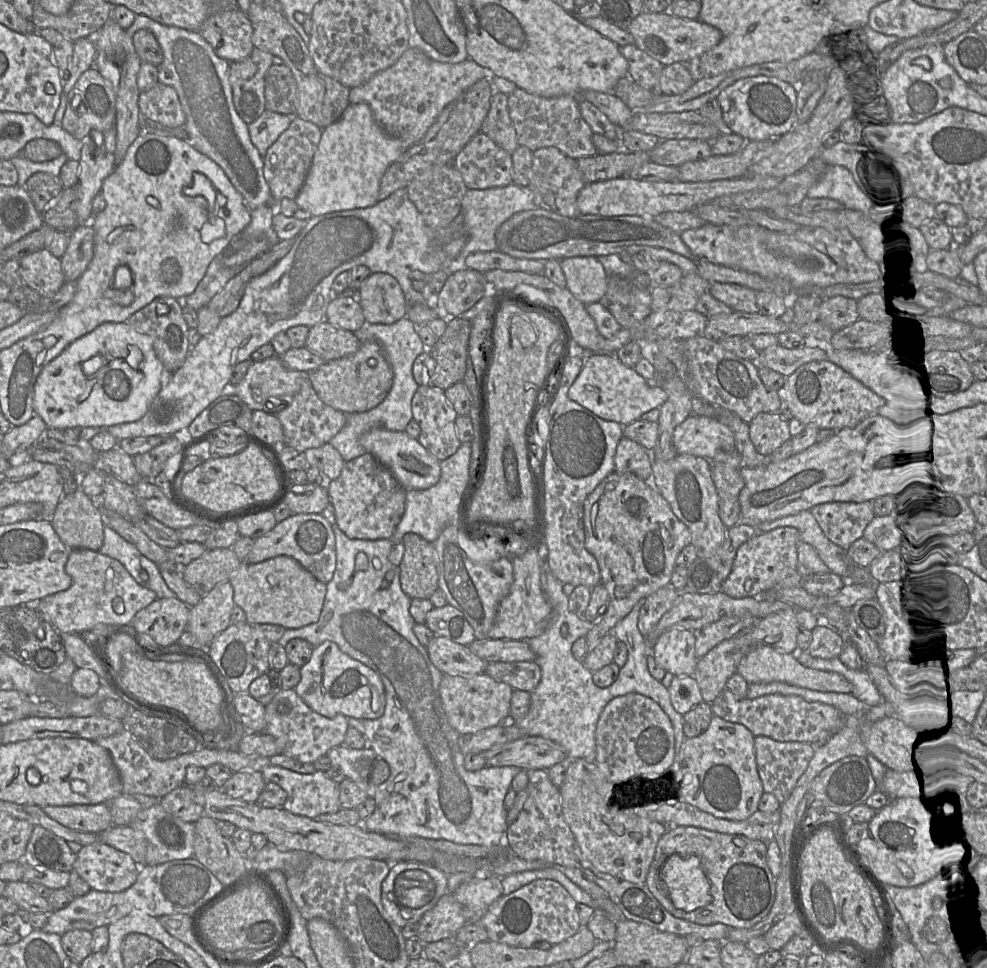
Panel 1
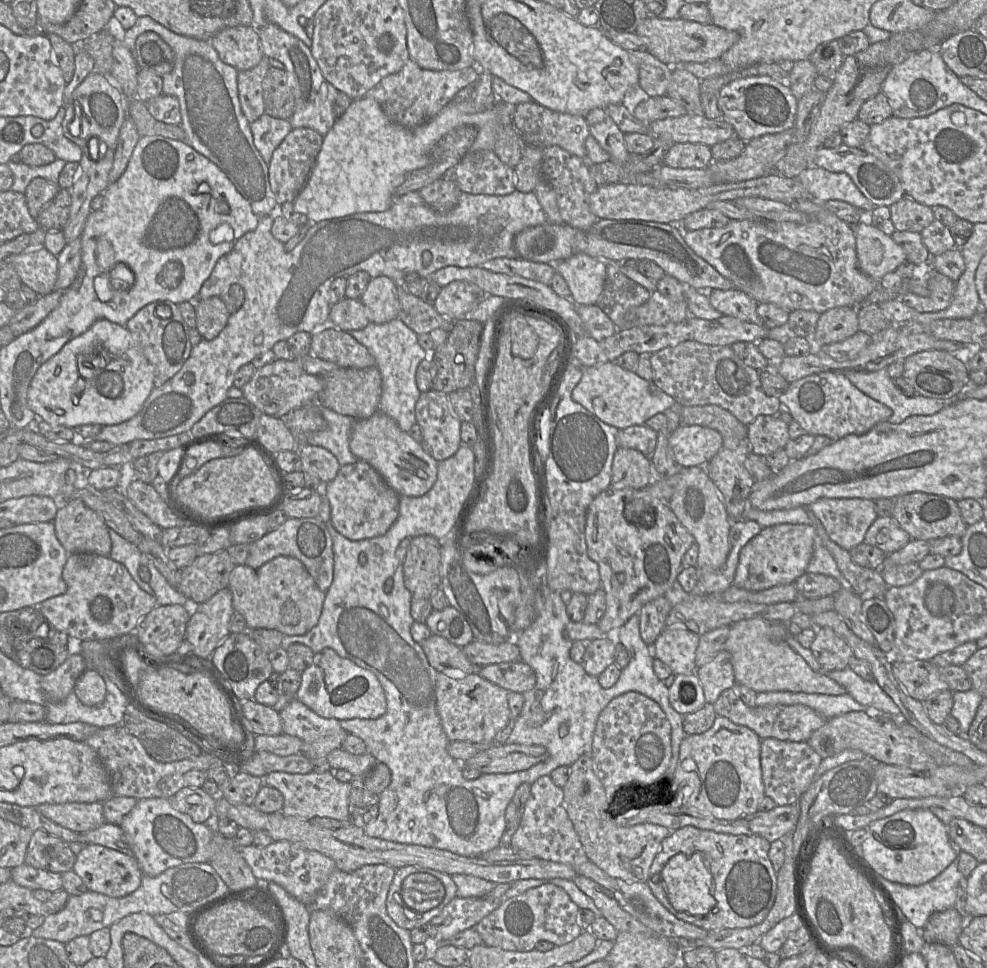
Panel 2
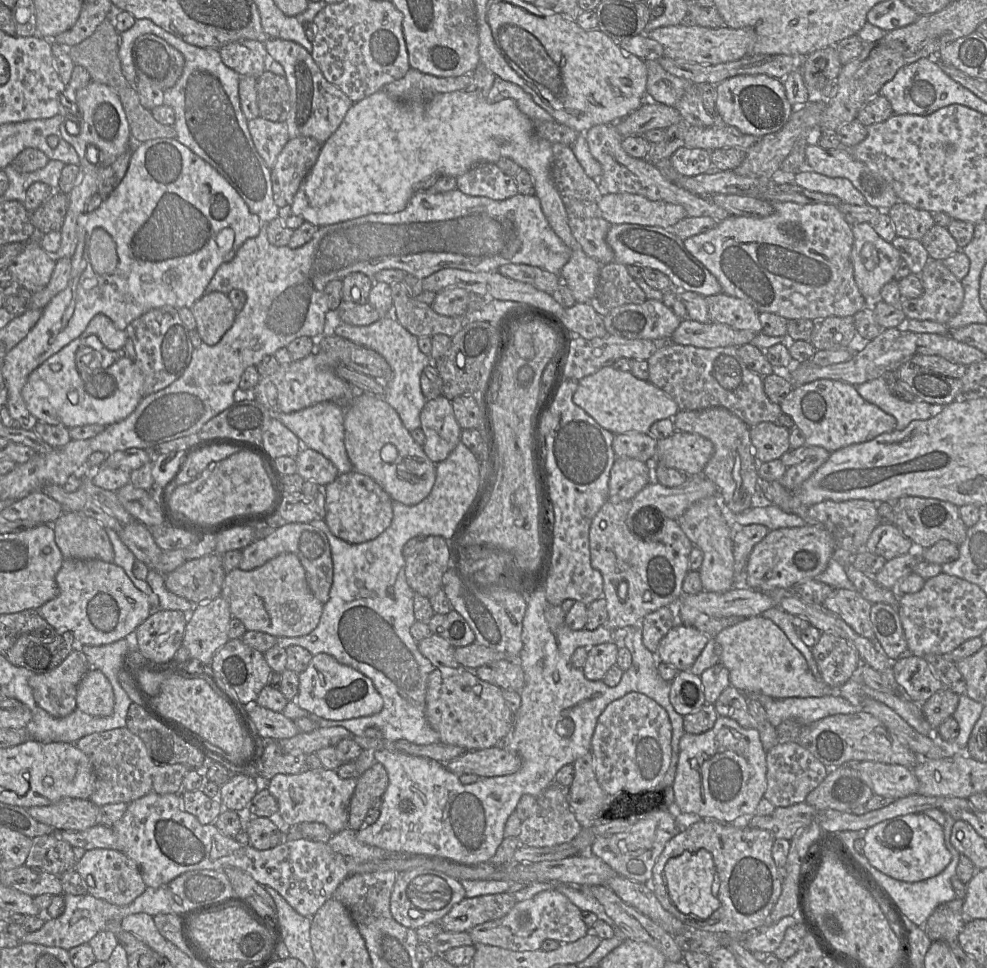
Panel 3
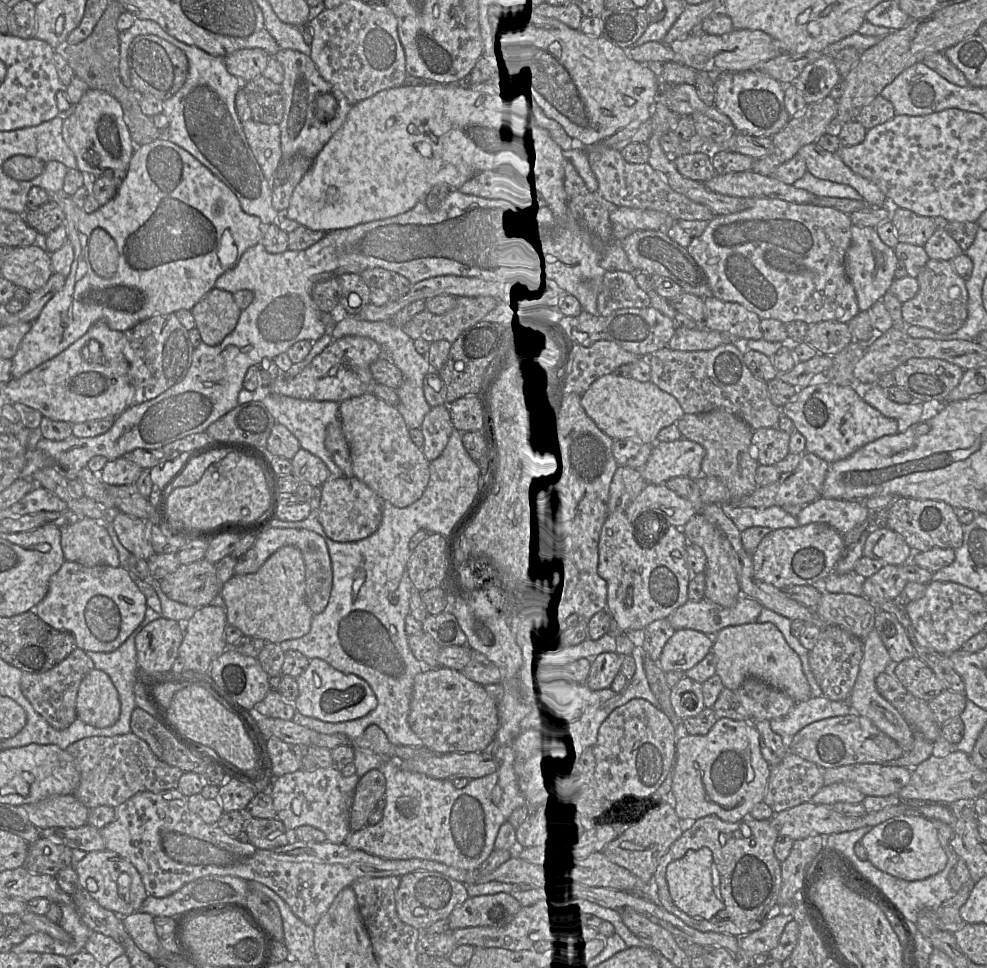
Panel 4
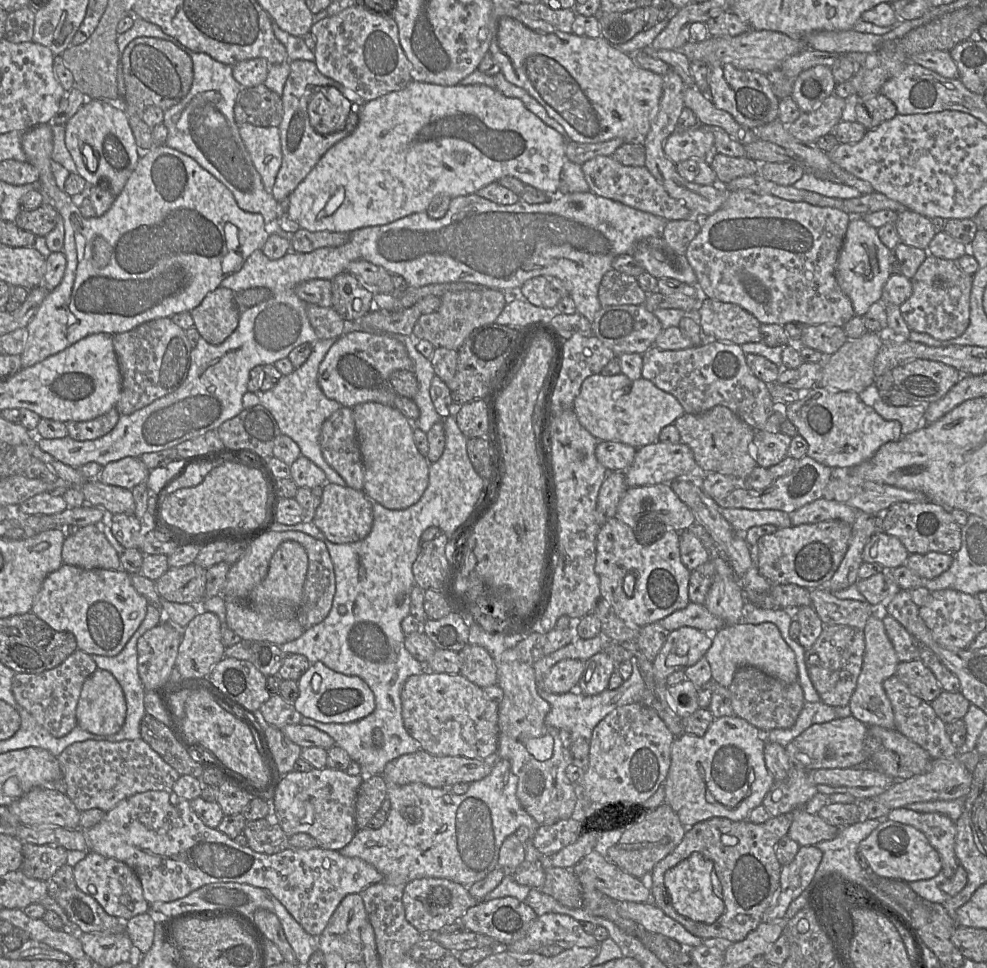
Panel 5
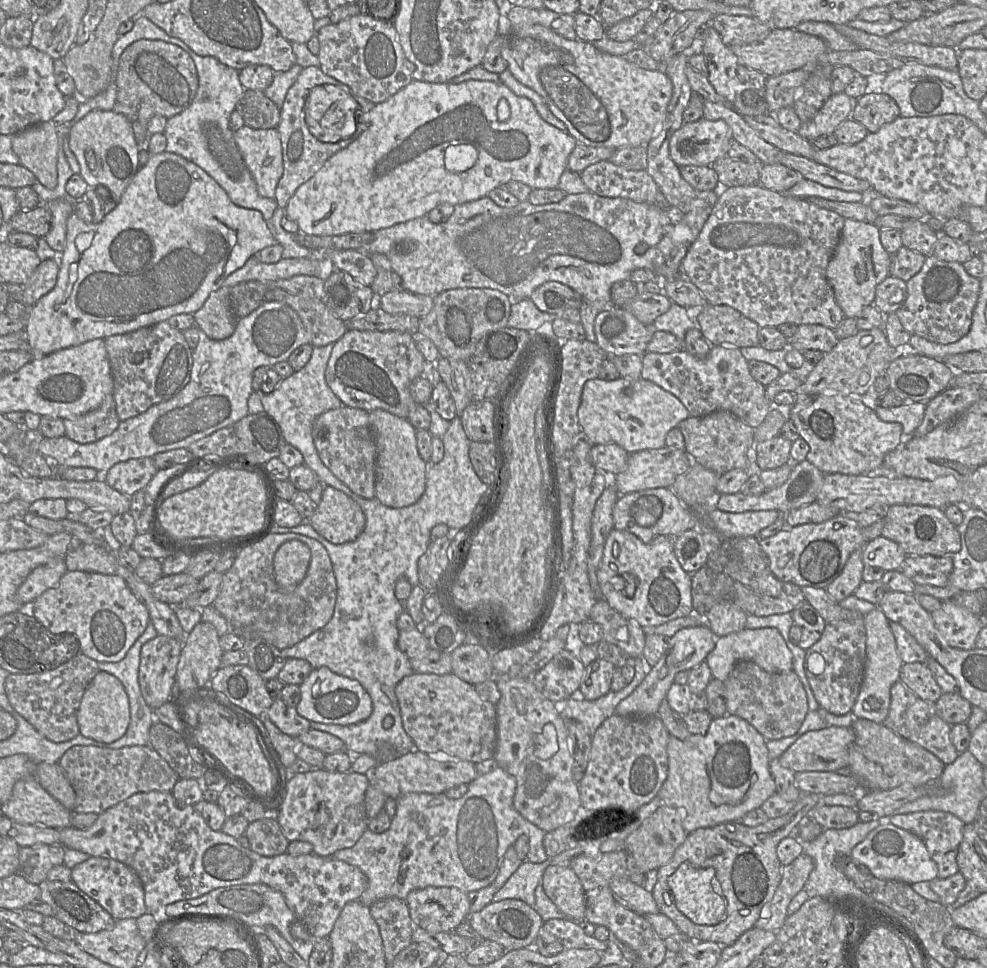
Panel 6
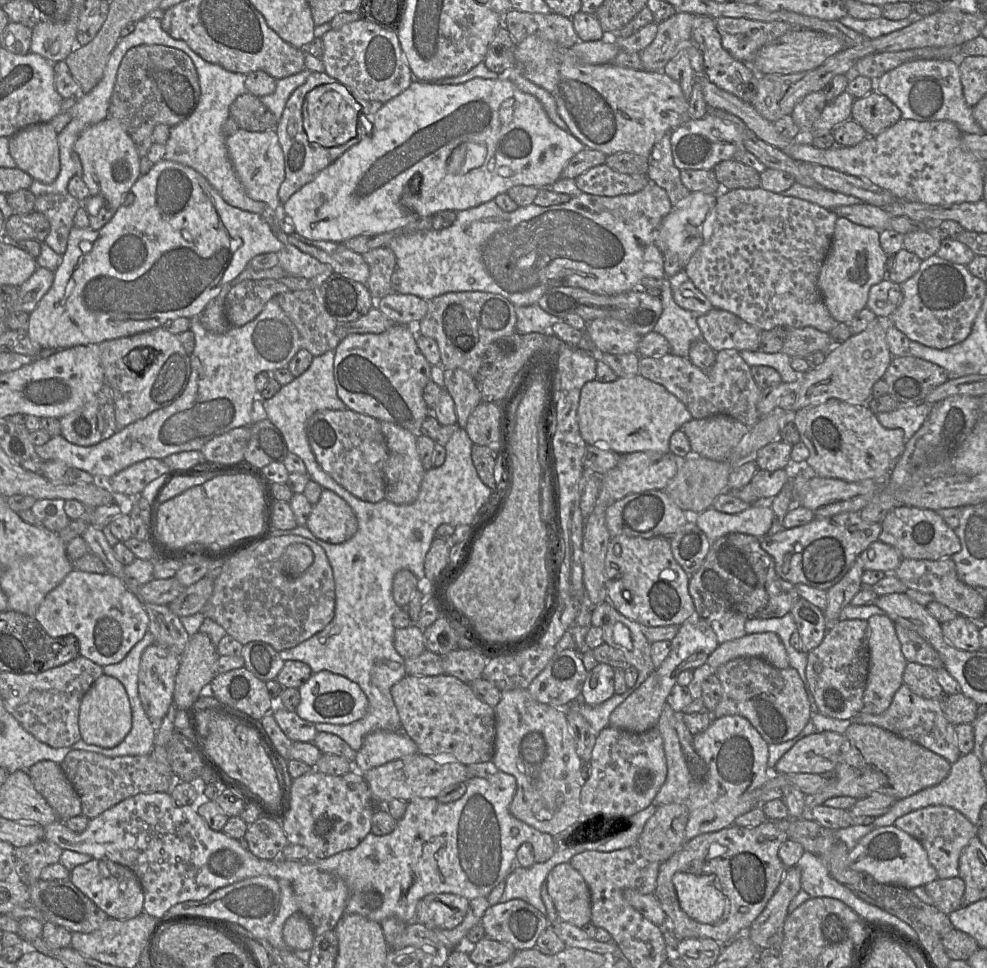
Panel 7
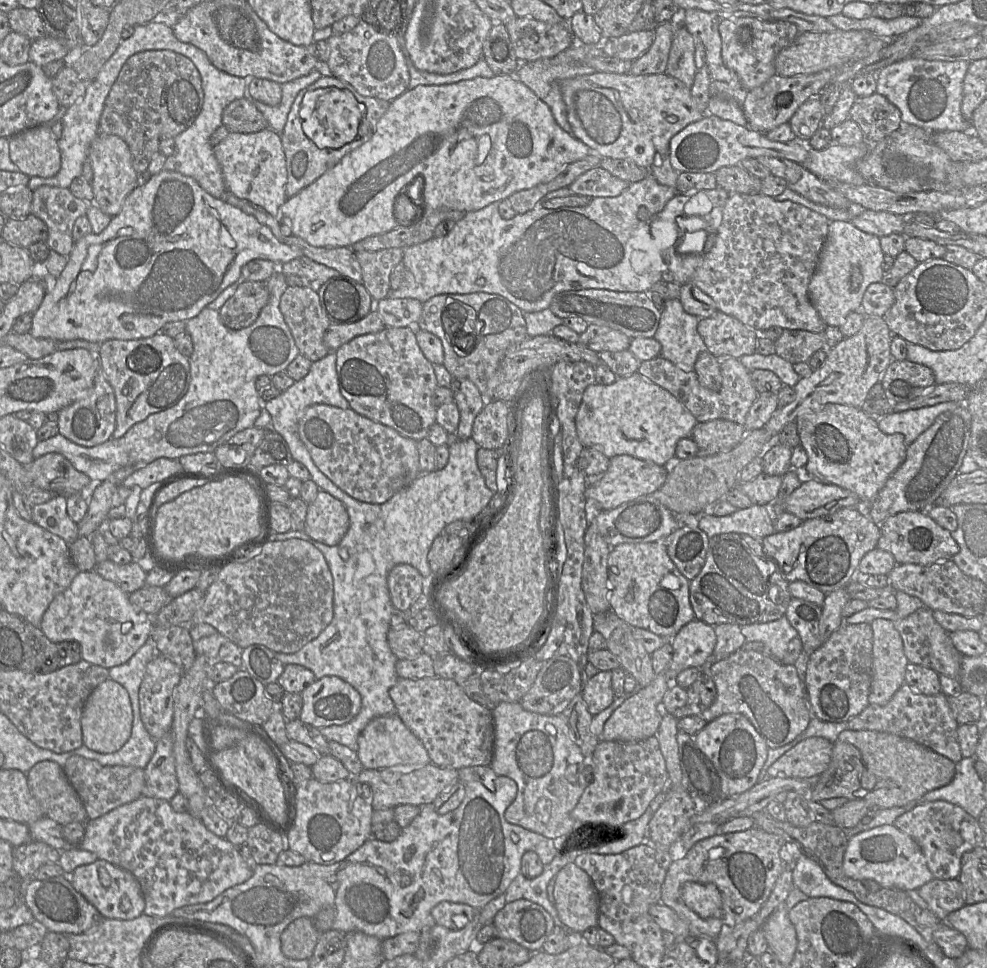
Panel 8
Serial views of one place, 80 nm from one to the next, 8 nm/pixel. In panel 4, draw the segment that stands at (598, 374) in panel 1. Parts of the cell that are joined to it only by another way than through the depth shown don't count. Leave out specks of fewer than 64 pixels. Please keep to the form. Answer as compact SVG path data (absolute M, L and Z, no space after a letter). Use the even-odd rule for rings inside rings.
M605 374L586 390L574 392L578 408L612 439L630 439L654 445L659 431L675 424L684 414L675 397L651 381L639 382L629 376Z

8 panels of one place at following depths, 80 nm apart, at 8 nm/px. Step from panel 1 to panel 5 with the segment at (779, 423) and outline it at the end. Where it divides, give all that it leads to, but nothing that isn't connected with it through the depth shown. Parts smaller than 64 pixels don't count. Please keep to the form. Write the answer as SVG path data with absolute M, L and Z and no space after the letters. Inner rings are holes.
M755 430L753 449L757 466L770 468L788 456L792 438L781 431Z

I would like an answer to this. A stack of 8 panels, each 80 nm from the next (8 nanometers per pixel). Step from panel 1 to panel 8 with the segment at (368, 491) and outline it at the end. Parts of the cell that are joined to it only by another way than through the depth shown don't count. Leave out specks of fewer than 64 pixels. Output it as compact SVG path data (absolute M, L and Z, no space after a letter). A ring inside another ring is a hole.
M324 490L308 504L304 532L314 540L335 546L340 543L350 526L345 505Z

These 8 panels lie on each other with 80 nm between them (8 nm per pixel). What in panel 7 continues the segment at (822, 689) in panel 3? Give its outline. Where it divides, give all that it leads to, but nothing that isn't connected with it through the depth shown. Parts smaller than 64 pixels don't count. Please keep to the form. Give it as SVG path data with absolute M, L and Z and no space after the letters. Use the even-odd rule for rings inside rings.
M773 632L746 634L741 638L721 643L706 663L714 674L723 664L744 656L759 657L779 669L790 667L787 651L780 638Z

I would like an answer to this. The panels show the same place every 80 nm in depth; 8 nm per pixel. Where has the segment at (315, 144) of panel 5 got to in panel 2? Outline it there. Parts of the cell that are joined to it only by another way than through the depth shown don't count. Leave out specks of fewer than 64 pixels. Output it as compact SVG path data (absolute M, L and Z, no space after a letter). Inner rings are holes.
M266 18L258 28L258 35L264 56L277 59L285 66L295 98L295 111L289 119L292 128L311 128L324 137L337 120L333 106L339 90L325 79L310 48L302 40Z

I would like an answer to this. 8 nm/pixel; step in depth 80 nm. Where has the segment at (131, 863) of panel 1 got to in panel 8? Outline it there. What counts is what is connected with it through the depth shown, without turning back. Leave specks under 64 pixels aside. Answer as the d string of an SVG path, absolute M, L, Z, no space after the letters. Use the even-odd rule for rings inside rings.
M106 860L81 865L67 875L76 891L83 895L104 918L131 920L145 909L145 899L138 880L134 875Z

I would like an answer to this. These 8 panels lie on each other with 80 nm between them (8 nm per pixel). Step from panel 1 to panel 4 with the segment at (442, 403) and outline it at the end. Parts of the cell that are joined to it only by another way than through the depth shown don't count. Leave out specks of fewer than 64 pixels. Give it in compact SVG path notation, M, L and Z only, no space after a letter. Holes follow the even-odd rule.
M450 405L432 407L425 415L421 426L421 432L424 435L422 451L429 462L441 455L448 444L453 429Z

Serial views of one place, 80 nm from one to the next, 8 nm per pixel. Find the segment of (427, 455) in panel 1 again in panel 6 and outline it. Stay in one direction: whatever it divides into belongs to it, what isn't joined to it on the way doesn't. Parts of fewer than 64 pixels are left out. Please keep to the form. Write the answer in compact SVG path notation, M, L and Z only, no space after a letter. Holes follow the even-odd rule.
M382 409L368 413L376 447L375 499L390 508L403 508L416 503L426 489L429 463L418 453L416 429L405 418Z

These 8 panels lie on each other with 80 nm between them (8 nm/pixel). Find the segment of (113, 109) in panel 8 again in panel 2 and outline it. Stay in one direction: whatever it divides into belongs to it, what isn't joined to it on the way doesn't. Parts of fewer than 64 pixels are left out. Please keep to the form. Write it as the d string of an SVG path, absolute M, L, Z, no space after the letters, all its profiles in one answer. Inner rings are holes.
M146 31L138 36L132 54L139 70L148 70L161 78L174 67L171 47L153 31Z

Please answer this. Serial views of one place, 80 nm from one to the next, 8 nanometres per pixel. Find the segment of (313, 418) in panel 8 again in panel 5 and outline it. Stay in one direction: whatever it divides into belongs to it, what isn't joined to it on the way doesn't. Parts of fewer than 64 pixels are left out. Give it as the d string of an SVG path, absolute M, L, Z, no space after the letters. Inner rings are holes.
M341 407L324 421L320 447L325 461L355 490L364 489L364 465L357 440L353 410Z

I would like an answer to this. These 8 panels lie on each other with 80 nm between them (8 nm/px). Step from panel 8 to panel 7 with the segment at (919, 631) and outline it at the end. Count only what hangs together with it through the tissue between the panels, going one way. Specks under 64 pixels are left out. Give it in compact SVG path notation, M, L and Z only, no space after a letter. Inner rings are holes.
M895 624L895 631L901 644L901 651L908 663L918 663L937 670L944 667L938 652L916 632L911 631L900 624Z

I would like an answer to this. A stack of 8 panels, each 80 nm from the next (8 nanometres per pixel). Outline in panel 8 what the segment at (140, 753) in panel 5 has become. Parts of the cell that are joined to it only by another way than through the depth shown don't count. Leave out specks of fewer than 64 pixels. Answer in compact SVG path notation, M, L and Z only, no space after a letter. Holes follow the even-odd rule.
M73 755L68 758L63 770L68 781L81 798L88 819L98 818L121 805L139 798L142 796L145 786L144 768L102 765L96 760L80 755Z

